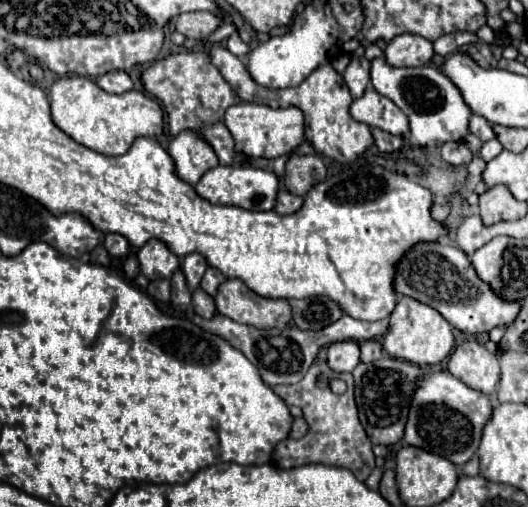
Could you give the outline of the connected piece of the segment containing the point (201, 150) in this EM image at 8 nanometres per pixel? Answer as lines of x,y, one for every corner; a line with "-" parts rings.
195,131
179,133
167,147
167,153
175,161
175,175
189,185
195,185
201,175
219,165
215,151

